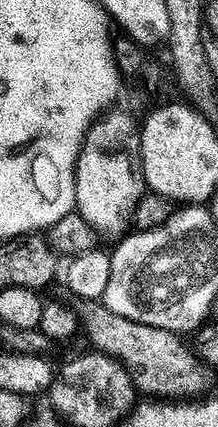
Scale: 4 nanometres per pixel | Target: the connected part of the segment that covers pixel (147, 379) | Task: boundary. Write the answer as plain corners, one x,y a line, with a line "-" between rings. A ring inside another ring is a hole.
63,287
57,295
63,303
69,302
70,309
75,313
78,328
82,336
91,340
90,348
97,353
117,360
127,369
136,390
151,399
187,399
191,393
191,385
199,381
201,362
192,346
187,345
178,333
170,333
157,327
149,327
141,323
133,323
121,315
113,315
102,300
94,301
84,297
73,296
70,289

